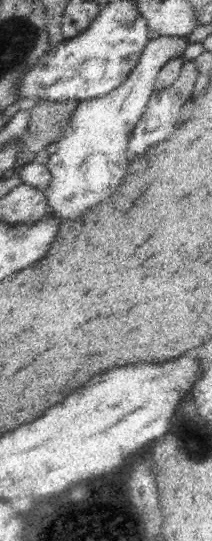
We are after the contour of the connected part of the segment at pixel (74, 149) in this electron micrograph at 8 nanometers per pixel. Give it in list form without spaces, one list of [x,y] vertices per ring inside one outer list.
[[[161,36],[150,40],[132,73],[120,87],[76,106],[63,136],[57,141],[58,151],[50,155],[46,164],[52,174],[50,185],[43,190],[48,198],[46,215],[62,221],[76,219],[84,209],[112,195],[130,165],[127,160],[129,139],[146,109],[147,101],[152,93],[156,93],[154,87],[160,69],[170,58],[182,56],[187,47],[186,37]]]

